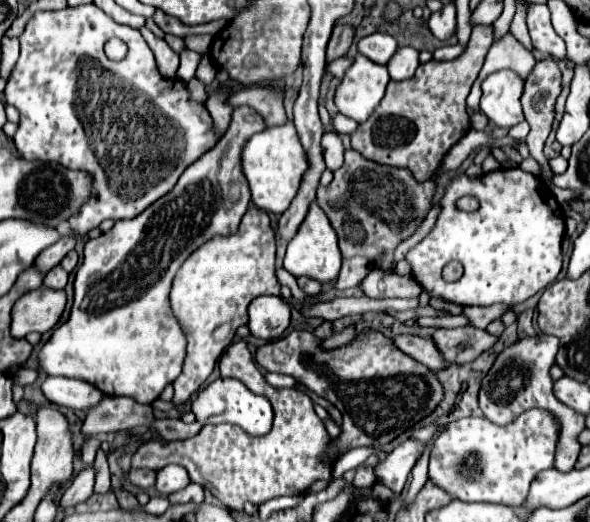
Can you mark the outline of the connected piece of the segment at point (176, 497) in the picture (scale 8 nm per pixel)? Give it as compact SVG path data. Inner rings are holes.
M189 483L185 489L173 493L169 497L169 501L175 505L175 503L201 503L203 501L203 487L197 485L197 483Z

